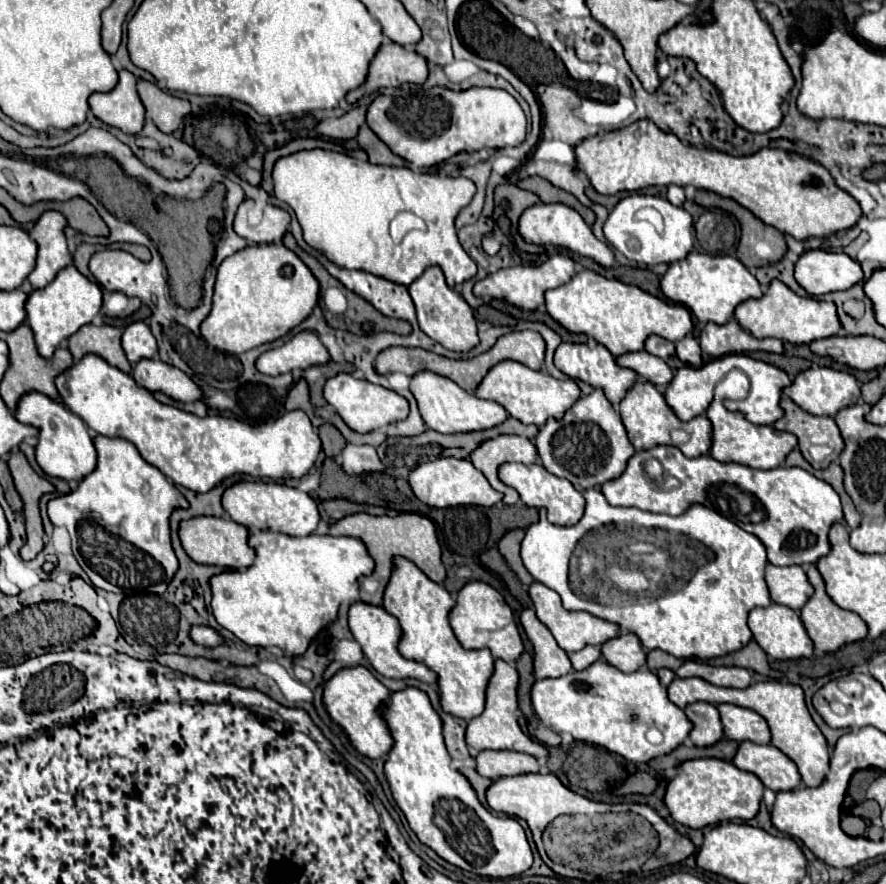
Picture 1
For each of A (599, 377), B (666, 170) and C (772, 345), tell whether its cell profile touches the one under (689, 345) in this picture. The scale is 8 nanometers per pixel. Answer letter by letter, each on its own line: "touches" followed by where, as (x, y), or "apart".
A: apart
B: apart
C: touches (700, 347)

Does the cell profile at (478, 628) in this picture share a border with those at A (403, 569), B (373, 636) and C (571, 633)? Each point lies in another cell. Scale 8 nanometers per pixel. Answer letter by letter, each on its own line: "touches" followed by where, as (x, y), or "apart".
A: touches (456, 637)
B: apart
C: apart

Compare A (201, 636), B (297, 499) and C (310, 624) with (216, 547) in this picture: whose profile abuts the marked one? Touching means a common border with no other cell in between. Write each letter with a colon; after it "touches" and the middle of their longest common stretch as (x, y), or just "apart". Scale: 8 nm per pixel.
A: apart
B: touches (238, 522)
C: touches (254, 555)

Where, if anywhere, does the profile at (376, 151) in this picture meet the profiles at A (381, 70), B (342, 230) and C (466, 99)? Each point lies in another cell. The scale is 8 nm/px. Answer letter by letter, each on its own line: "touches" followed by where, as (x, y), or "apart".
A: apart
B: touches (386, 164)
C: touches (386, 144)

